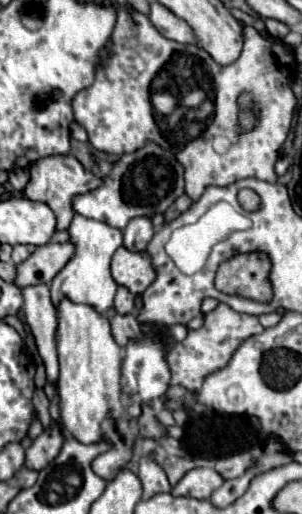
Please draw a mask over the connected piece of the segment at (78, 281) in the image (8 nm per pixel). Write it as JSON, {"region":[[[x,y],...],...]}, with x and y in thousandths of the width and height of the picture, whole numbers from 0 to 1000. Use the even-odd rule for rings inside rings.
{"region":[[[248,416],[228,440],[228,471],[242,475],[248,494],[169,549],[175,591],[189,595],[209,580],[228,580],[242,588],[301,591],[321,607],[348,607],[374,591],[374,576],[387,564],[381,545],[368,545],[361,514],[368,514],[374,490],[407,475],[407,451],[328,428],[301,428]]]}

